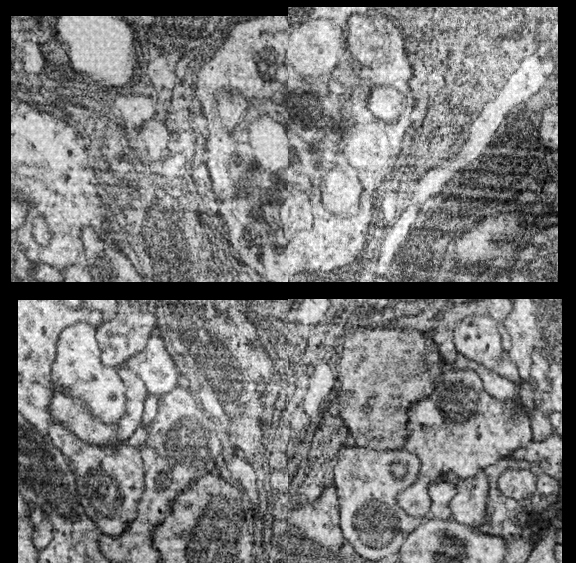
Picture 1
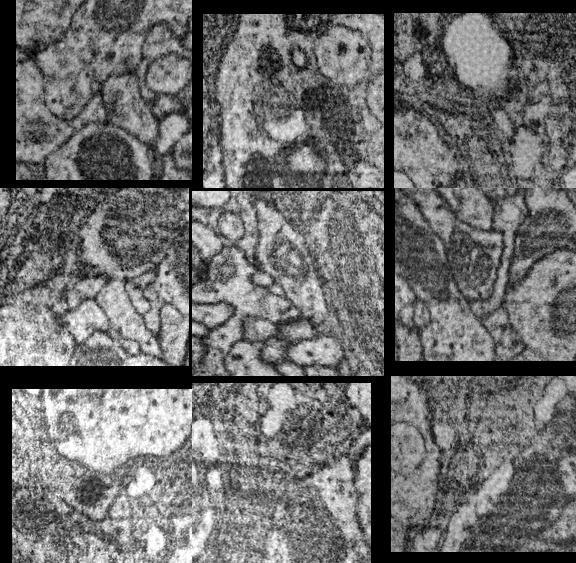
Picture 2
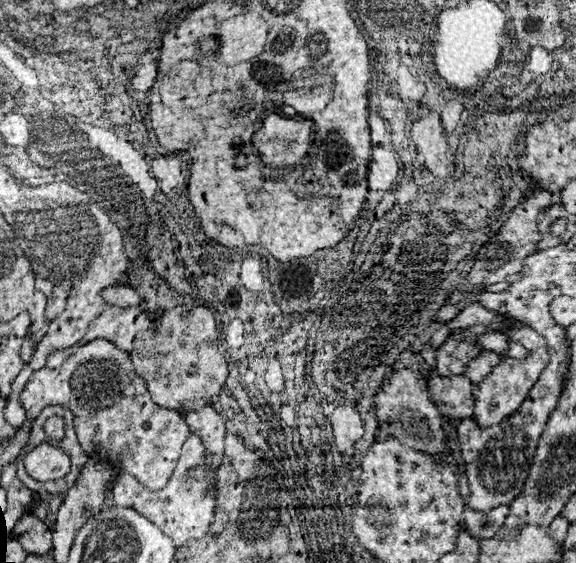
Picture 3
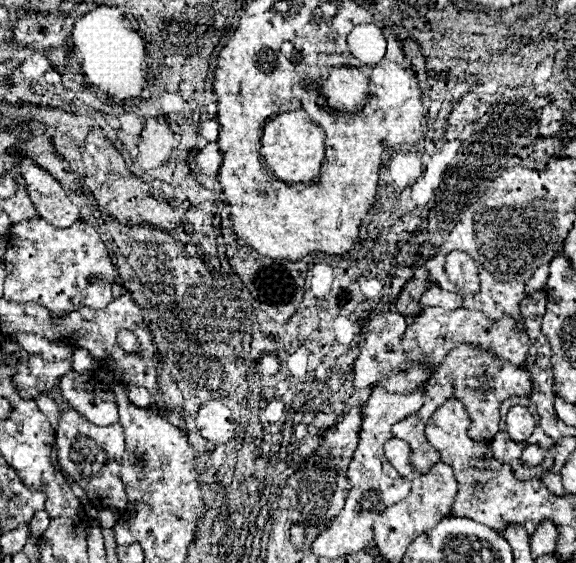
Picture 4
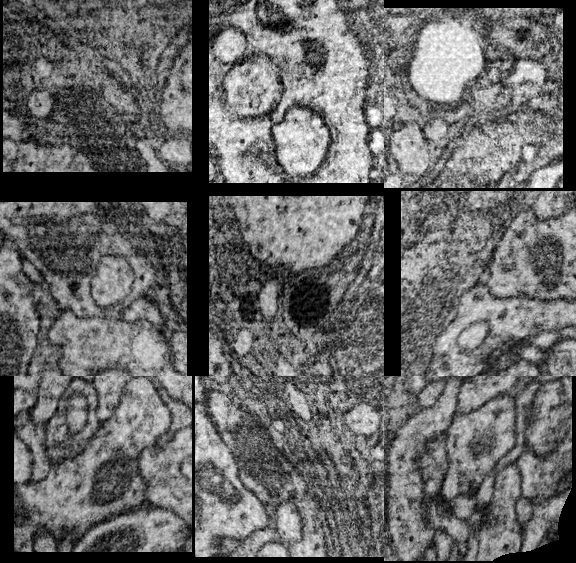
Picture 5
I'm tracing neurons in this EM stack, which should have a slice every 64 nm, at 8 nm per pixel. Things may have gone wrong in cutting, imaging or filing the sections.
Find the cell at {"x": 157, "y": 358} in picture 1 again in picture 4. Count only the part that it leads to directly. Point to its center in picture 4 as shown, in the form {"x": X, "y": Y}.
{"x": 83, "y": 362}

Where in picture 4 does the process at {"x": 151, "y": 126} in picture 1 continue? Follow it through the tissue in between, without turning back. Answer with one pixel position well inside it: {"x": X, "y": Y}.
{"x": 156, "y": 144}

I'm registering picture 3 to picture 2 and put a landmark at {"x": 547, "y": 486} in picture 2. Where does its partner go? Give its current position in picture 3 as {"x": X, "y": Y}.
{"x": 39, "y": 140}

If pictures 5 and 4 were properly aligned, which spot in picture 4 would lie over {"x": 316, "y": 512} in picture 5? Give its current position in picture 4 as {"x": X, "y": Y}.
{"x": 270, "y": 522}

